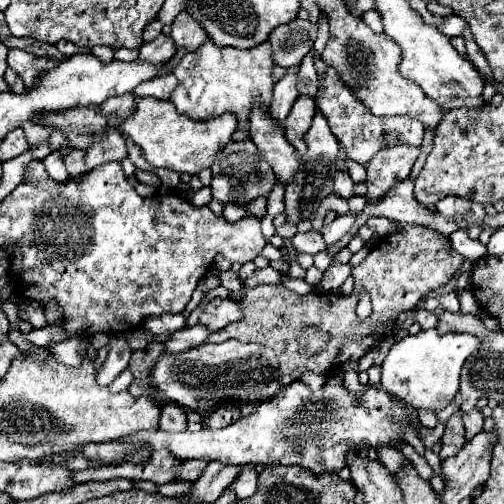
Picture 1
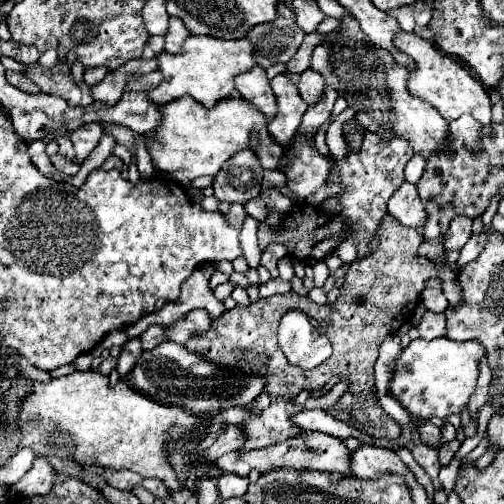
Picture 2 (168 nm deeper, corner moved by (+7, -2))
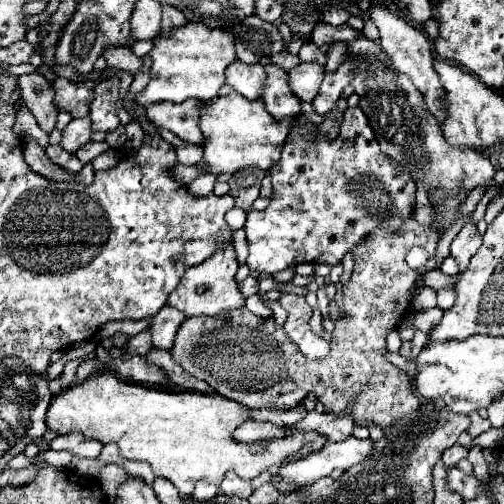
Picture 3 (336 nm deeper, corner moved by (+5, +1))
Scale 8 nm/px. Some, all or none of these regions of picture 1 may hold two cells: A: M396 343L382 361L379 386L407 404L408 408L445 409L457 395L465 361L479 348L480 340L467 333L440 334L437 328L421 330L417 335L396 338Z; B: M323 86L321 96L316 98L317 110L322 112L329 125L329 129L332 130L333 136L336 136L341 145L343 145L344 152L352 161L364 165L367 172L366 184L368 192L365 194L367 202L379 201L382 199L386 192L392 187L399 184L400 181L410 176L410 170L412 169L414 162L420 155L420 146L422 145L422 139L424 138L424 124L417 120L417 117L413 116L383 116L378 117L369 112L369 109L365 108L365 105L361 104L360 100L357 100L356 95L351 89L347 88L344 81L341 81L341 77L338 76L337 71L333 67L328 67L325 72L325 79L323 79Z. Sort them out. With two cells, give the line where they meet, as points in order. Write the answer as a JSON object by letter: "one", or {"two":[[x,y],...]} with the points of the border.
{"A":"one","B":{"two":[[419,148],[406,145],[383,147],[367,163],[366,167]]}}

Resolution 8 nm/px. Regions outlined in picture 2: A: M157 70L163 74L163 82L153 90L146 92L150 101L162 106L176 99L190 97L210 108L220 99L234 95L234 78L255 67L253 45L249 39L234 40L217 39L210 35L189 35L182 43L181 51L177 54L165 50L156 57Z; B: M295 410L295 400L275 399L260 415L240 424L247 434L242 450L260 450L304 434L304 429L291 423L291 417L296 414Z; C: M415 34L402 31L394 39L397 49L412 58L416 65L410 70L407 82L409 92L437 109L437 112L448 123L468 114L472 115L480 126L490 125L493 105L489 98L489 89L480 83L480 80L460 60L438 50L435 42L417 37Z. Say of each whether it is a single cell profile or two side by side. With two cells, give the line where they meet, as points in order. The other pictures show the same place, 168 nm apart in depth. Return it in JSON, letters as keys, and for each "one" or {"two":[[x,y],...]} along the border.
{"A":"one","B":"one","C":"one"}

